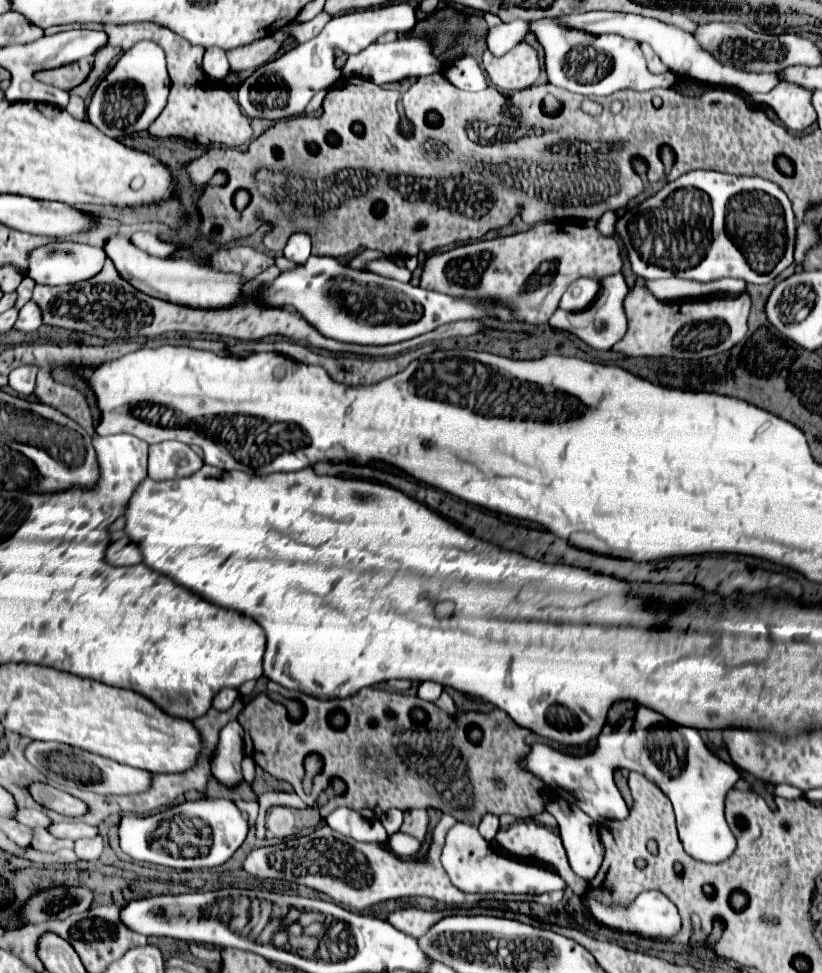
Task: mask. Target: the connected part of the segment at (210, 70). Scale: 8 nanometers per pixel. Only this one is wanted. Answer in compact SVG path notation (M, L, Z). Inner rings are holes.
M220 47L206 49L206 55L204 55L204 71L206 71L208 77L212 77L216 81L224 79L230 73L226 51L220 49Z

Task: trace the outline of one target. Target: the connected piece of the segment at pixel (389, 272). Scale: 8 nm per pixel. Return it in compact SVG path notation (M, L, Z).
M374 259L374 261L368 261L366 263L366 269L368 271L374 271L374 273L380 273L384 277L392 277L392 279L400 279L400 281L412 281L412 271L406 269L406 267L398 267L386 259Z

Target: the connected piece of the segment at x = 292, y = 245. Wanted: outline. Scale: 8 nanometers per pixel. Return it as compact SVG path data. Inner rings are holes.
M296 233L290 237L286 249L284 249L284 257L294 261L296 265L304 265L311 256L311 239L306 233Z

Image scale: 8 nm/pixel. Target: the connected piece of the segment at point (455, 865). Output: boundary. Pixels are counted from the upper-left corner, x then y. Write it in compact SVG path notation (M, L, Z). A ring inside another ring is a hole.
M456 823L446 835L446 843L442 847L440 863L450 875L450 881L464 893L546 893L564 889L564 879L550 869L530 865L514 857L506 857L502 853L492 851L492 843L480 835L478 829L470 823Z

